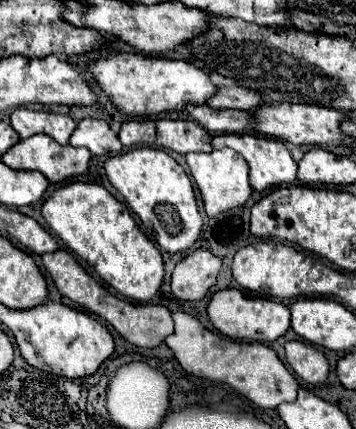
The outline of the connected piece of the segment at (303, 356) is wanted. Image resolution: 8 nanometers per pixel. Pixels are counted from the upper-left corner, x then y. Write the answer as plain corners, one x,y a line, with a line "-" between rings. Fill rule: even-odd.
287,341
285,351
287,351
289,365
305,383
317,385
327,379
331,367
323,351
303,341

